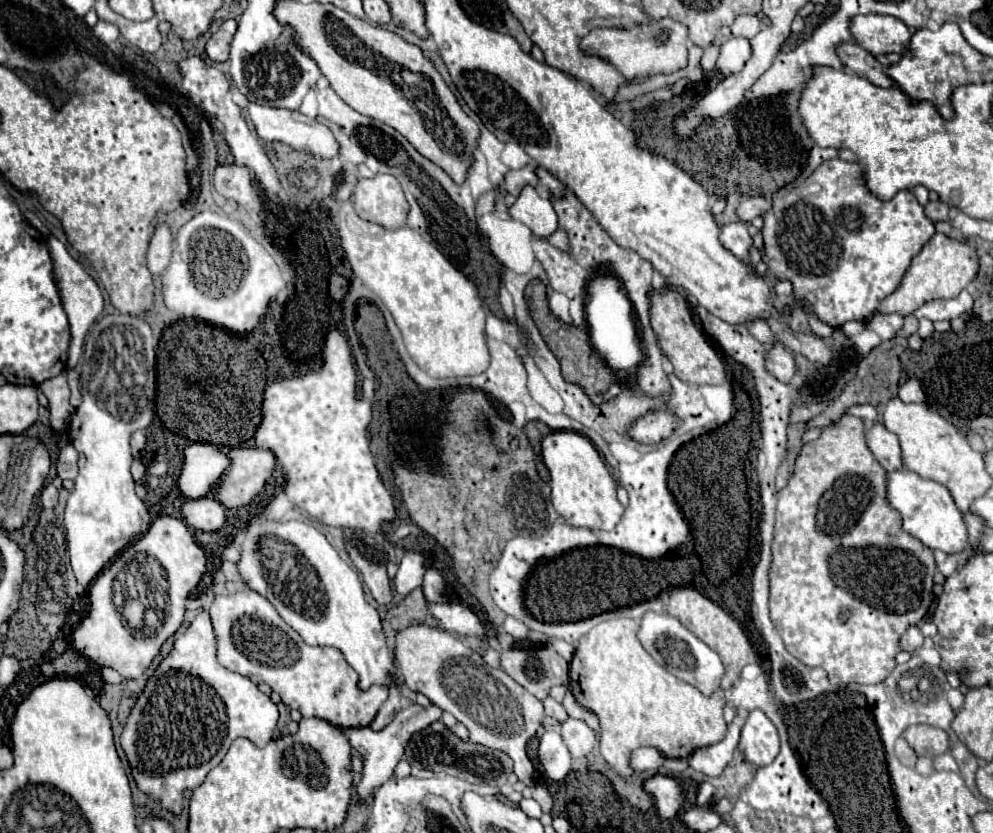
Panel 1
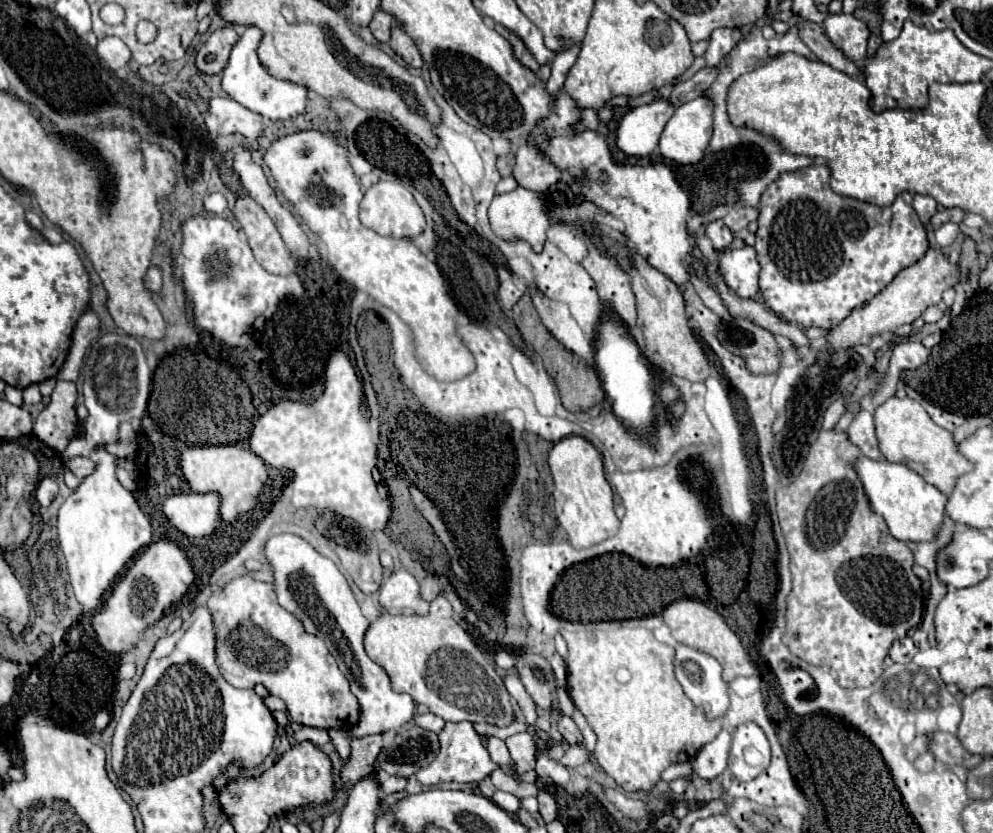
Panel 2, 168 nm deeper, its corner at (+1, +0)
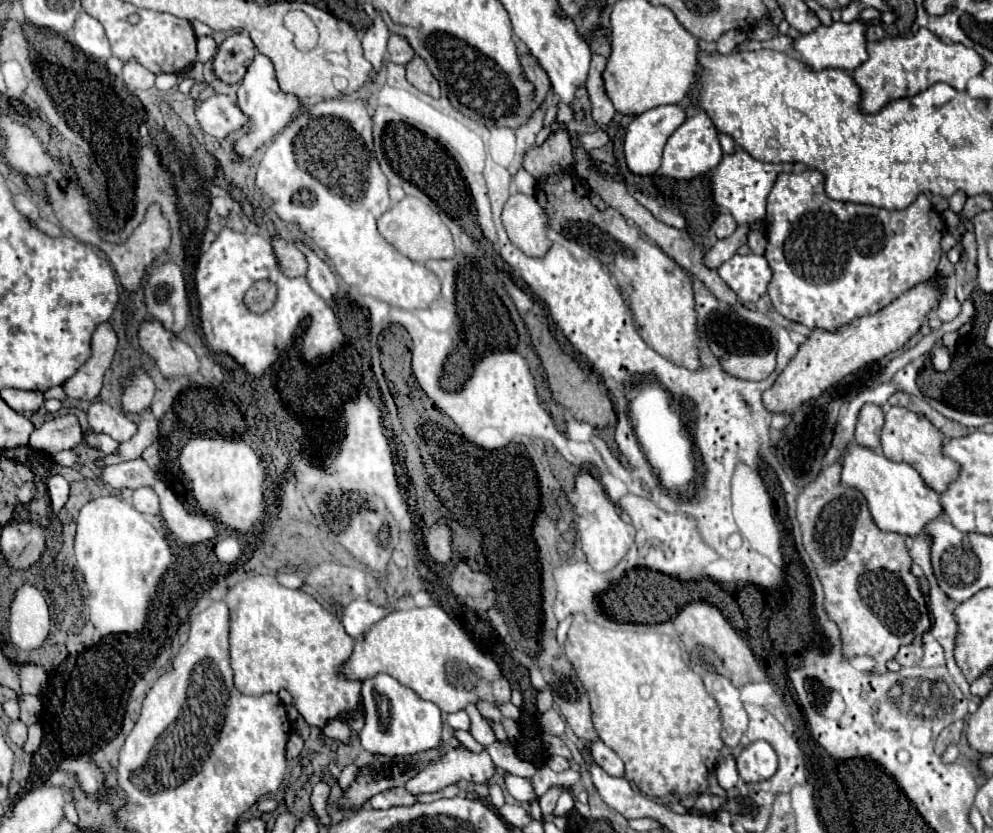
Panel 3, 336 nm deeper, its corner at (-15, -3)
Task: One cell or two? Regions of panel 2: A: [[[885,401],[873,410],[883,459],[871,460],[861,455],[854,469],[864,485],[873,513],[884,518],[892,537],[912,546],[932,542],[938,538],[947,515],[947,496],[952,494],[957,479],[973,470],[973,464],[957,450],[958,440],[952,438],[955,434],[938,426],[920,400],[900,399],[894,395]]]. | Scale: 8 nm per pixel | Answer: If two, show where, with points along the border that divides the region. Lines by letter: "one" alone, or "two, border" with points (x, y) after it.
A: two, border (883, 459), (892, 462), (903, 462), (946, 496)

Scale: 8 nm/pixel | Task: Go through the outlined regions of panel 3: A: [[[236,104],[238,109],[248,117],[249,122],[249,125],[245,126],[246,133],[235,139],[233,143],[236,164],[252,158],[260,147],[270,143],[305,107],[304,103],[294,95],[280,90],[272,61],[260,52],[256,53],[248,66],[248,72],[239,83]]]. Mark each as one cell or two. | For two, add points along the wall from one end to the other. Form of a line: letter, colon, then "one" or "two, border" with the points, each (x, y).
A: one

